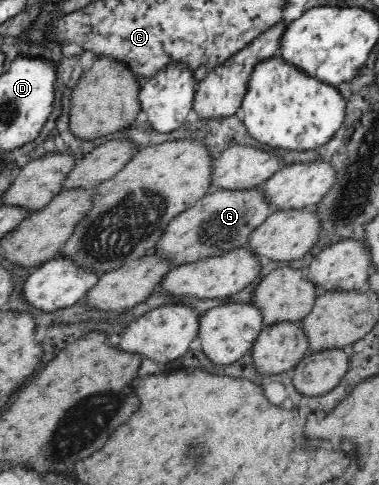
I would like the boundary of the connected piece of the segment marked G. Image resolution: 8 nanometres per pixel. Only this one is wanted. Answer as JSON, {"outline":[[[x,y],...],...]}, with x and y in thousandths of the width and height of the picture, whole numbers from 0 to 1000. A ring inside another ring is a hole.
{"outline":[[[689,384],[609,392],[567,388],[451,454],[414,501],[412,520],[449,536],[456,548],[573,528],[594,515],[646,505],[660,482],[720,435],[720,421]]]}

